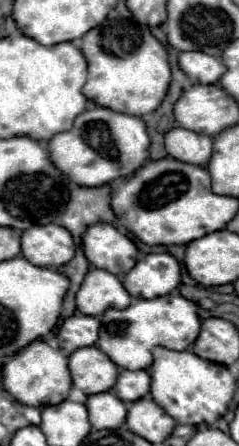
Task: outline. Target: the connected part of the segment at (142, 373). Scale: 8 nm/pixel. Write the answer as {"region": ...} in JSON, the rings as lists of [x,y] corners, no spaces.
{"region":[[[123,370],[115,382],[115,386],[111,388],[111,392],[121,398],[125,404],[135,402],[143,396],[149,394],[149,386],[151,386],[151,376],[147,374],[147,370]]]}

